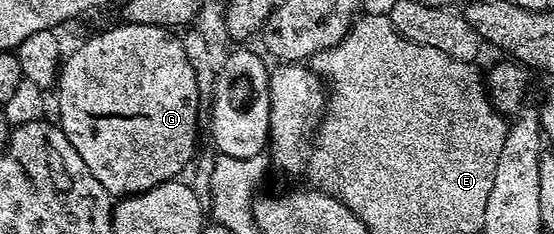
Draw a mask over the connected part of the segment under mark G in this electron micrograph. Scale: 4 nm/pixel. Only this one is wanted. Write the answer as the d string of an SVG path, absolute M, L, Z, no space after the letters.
M124 22L118 23L118 25L118 28L109 28L106 32L101 32L98 36L83 41L70 56L68 53L64 57L59 69L55 93L57 92L57 112L61 115L59 126L63 130L67 142L71 142L71 146L75 146L75 154L79 154L79 158L83 158L87 170L91 170L91 174L95 174L95 178L108 190L110 197L124 198L133 196L136 192L146 192L182 175L180 172L188 166L189 159L193 156L193 147L197 144L197 115L199 115L199 109L197 107L195 70L191 70L191 62L187 62L187 54L183 54L180 39L176 35L173 37L172 34L174 33L164 27Z

